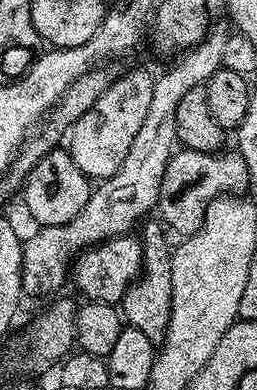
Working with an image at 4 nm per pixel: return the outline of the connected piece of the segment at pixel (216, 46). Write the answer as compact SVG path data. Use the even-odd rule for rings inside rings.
M219 24L216 28L214 25L200 44L186 49L178 57L180 60L168 72L155 76L149 110L141 121L141 130L137 130L137 135L129 146L129 154L125 154L125 162L121 162L121 170L117 170L117 174L102 181L92 191L89 202L85 202L85 210L81 210L81 214L77 214L77 218L73 218L68 224L40 227L35 230L39 232L23 240L24 293L31 294L38 288L43 292L51 292L54 288L61 287L66 280L68 283L69 269L78 253L115 236L128 235L134 229L131 227L135 223L138 225L148 215L146 212L158 205L161 178L165 174L165 166L169 164L171 153L177 148L177 106L189 90L206 85L207 79L215 73L216 68L223 67L222 54L229 35L228 25L224 24Z

